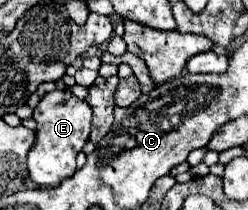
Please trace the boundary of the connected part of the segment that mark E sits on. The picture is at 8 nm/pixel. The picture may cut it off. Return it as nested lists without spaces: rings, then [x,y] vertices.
[[[51,91],[33,109],[33,119],[37,121],[37,141],[27,155],[29,175],[41,187],[57,187],[75,173],[75,157],[87,143],[91,131],[91,107],[69,91]]]

